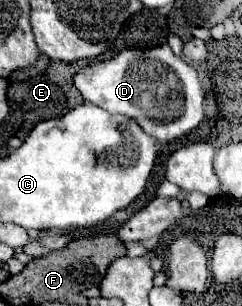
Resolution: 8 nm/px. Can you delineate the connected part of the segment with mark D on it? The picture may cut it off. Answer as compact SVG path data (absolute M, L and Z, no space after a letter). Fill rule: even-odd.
M168 43L152 49L124 49L116 57L90 63L74 75L82 97L108 113L128 115L158 143L168 143L192 131L204 119L204 93L192 65L176 57Z

